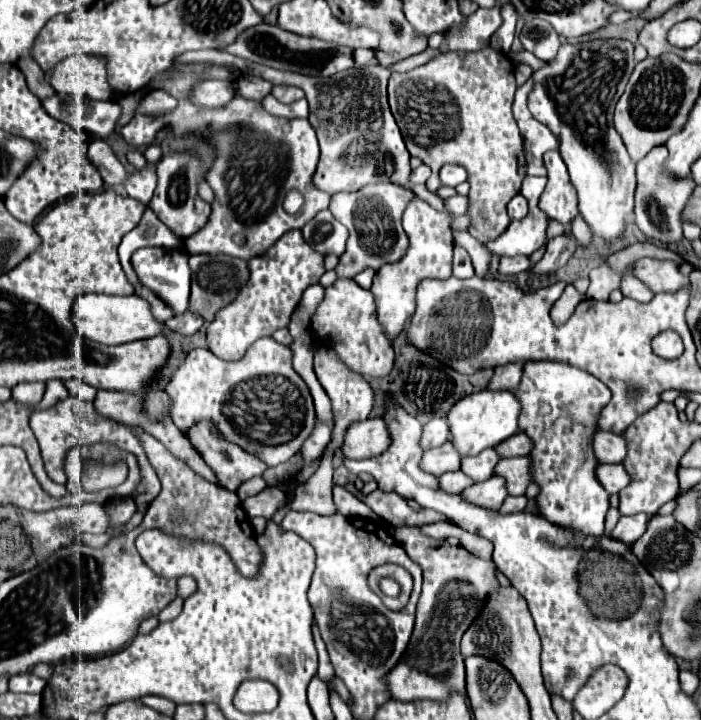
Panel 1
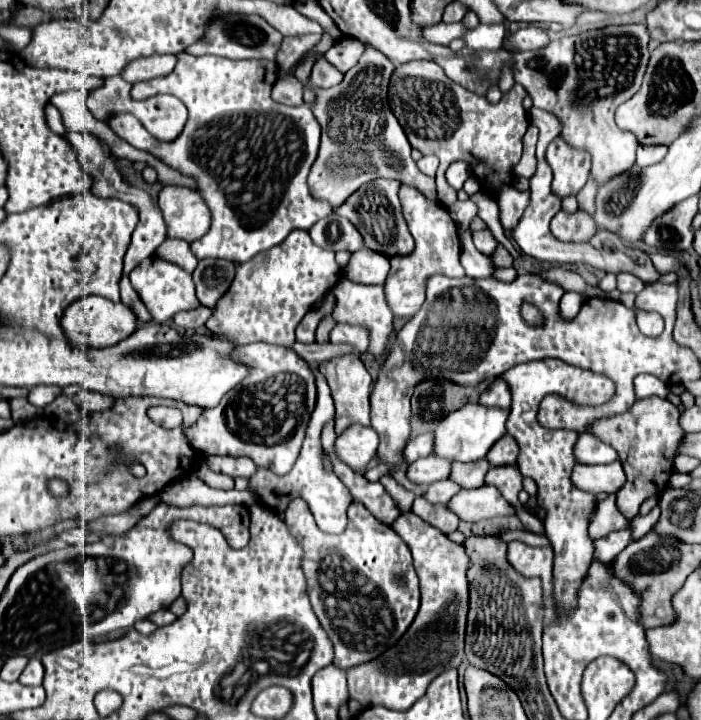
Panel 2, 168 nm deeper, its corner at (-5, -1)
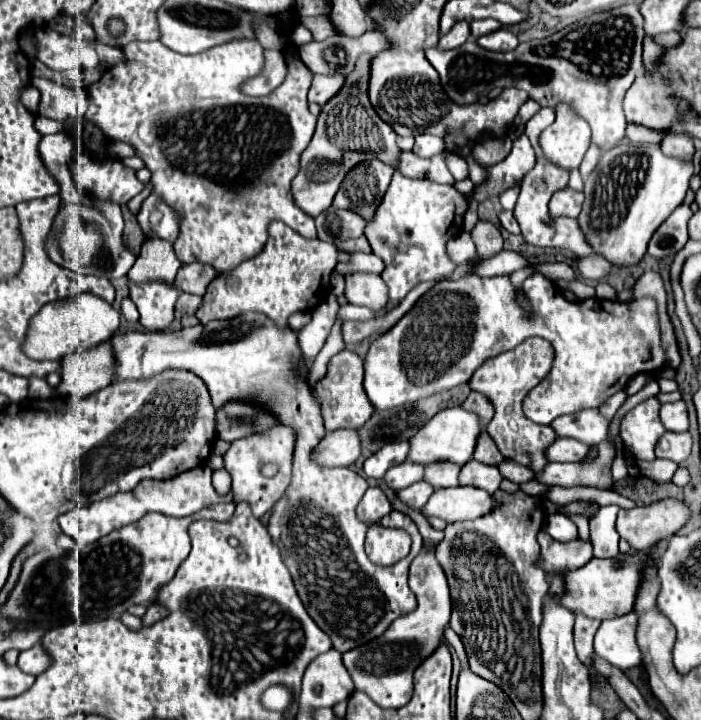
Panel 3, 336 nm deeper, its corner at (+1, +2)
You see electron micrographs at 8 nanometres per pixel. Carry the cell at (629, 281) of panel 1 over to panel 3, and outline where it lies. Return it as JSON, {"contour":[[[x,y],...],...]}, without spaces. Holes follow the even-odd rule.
{"contour":[[[591,254],[589,258],[577,258],[577,270],[587,280],[601,280],[609,274],[611,264],[597,254]]]}

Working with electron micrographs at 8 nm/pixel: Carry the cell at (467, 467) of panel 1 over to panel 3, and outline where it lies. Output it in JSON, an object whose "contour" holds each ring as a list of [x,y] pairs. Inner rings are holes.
{"contour":[[[433,462],[425,466],[425,482],[429,482],[433,488],[459,486],[457,476],[459,476],[459,466],[451,462]]]}

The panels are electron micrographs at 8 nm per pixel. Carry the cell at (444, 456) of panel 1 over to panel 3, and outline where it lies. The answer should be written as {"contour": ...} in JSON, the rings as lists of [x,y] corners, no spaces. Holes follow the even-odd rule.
{"contour":[[[401,462],[401,466],[393,466],[393,470],[389,470],[389,474],[385,474],[383,482],[391,488],[391,490],[401,490],[411,486],[413,482],[423,480],[423,466],[415,464],[415,462]]]}

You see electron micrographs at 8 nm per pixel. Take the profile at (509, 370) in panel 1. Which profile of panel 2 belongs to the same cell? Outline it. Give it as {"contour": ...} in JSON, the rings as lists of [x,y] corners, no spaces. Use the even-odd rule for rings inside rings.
{"contour":[[[501,377],[495,379],[493,385],[489,385],[489,389],[481,395],[479,403],[483,403],[483,405],[499,405],[499,407],[509,409],[509,405],[511,405],[511,389],[509,389],[507,381],[503,381]]]}

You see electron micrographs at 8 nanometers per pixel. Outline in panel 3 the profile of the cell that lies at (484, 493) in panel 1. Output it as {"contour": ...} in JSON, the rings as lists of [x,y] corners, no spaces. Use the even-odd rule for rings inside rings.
{"contour":[[[455,486],[455,488],[437,488],[433,498],[421,508],[423,516],[437,516],[445,522],[475,520],[489,510],[493,510],[495,500],[485,490],[473,486]]]}

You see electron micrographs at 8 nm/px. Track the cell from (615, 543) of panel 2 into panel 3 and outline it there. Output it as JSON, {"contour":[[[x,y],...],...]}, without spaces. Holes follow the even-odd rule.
{"contour":[[[539,532],[539,560],[537,566],[549,574],[549,570],[577,570],[591,560],[591,544],[577,540],[577,542],[557,542],[549,538],[549,534]]]}

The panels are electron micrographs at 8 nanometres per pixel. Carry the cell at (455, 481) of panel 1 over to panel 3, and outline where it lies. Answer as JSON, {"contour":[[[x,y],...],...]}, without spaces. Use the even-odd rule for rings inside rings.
{"contour":[[[417,482],[417,484],[411,484],[409,488],[403,488],[397,492],[397,498],[409,506],[409,508],[423,508],[425,502],[429,500],[429,496],[433,494],[433,486],[427,484],[427,482]]]}

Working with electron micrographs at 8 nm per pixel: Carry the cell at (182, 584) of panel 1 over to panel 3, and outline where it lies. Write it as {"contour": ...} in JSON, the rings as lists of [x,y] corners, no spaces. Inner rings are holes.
{"contour":[[[153,604],[153,606],[147,608],[147,612],[145,612],[145,616],[141,618],[141,622],[143,622],[143,626],[151,626],[151,624],[155,624],[157,620],[161,620],[163,616],[167,616],[167,610],[165,610],[163,606],[159,606],[159,604]]]}

